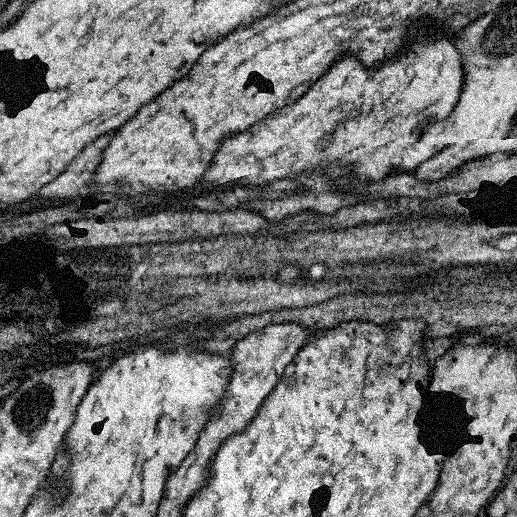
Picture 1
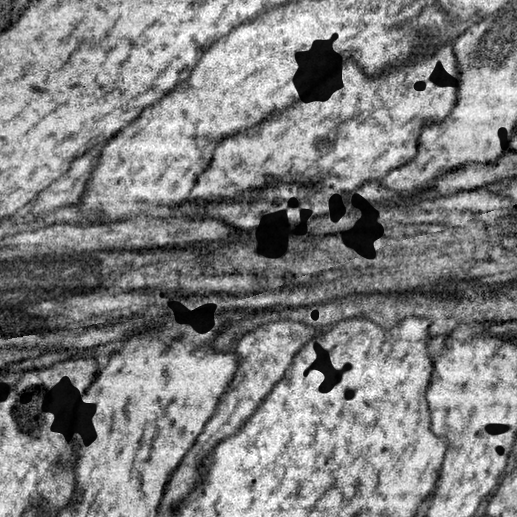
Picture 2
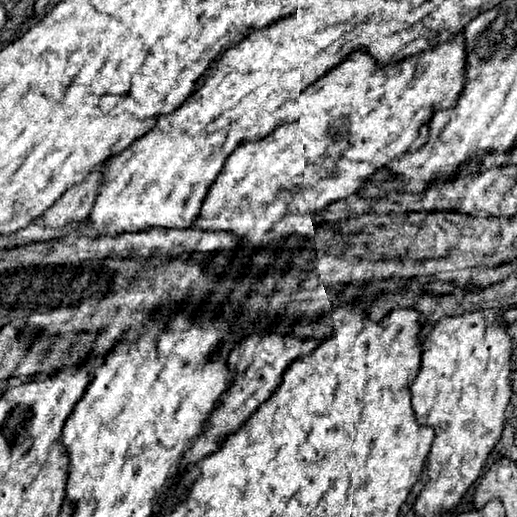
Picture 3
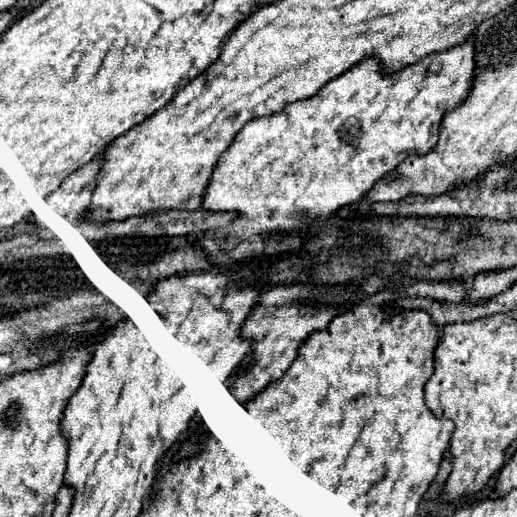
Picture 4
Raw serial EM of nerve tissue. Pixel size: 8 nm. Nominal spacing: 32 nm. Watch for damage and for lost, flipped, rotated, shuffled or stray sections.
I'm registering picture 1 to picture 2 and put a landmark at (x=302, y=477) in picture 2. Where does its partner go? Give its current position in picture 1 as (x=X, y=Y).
(x=303, y=478)

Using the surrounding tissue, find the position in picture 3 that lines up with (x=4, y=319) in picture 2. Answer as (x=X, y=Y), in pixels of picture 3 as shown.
(x=17, y=328)

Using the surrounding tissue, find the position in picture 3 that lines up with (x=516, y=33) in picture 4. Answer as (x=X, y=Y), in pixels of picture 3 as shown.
(x=502, y=34)

